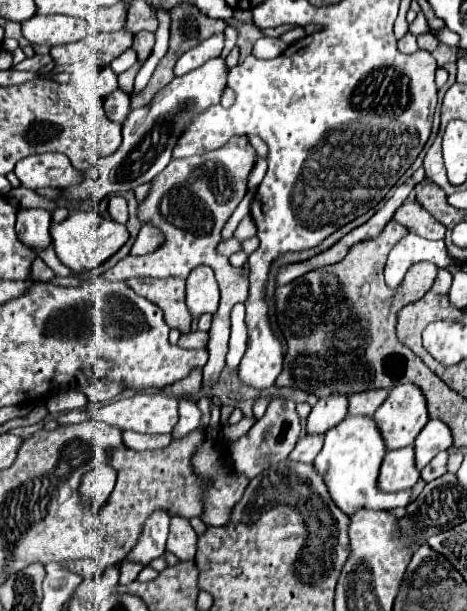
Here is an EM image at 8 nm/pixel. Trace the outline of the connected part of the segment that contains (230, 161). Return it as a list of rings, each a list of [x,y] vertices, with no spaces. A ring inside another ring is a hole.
[[[246,136],[230,138],[222,148],[206,152],[202,156],[190,156],[172,160],[158,178],[152,180],[152,190],[148,198],[138,206],[138,216],[144,222],[158,226],[166,240],[162,248],[146,256],[126,256],[114,268],[102,274],[108,280],[128,280],[136,276],[150,276],[150,278],[168,278],[168,276],[182,276],[188,278],[192,268],[196,266],[210,266],[216,274],[220,286],[220,306],[214,312],[212,330],[210,330],[210,344],[208,344],[208,364],[204,368],[204,380],[212,386],[218,374],[224,368],[224,358],[228,352],[228,338],[230,338],[230,310],[238,302],[246,302],[248,298],[248,282],[240,276],[240,270],[230,266],[226,256],[216,252],[216,246],[222,240],[222,228],[242,202],[248,190],[248,176],[256,164],[256,150],[252,148]]]

